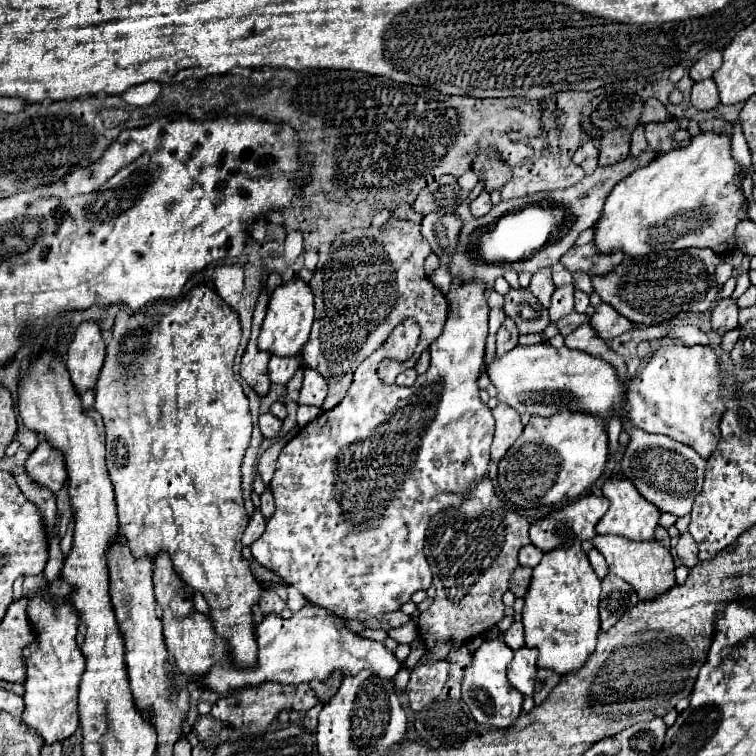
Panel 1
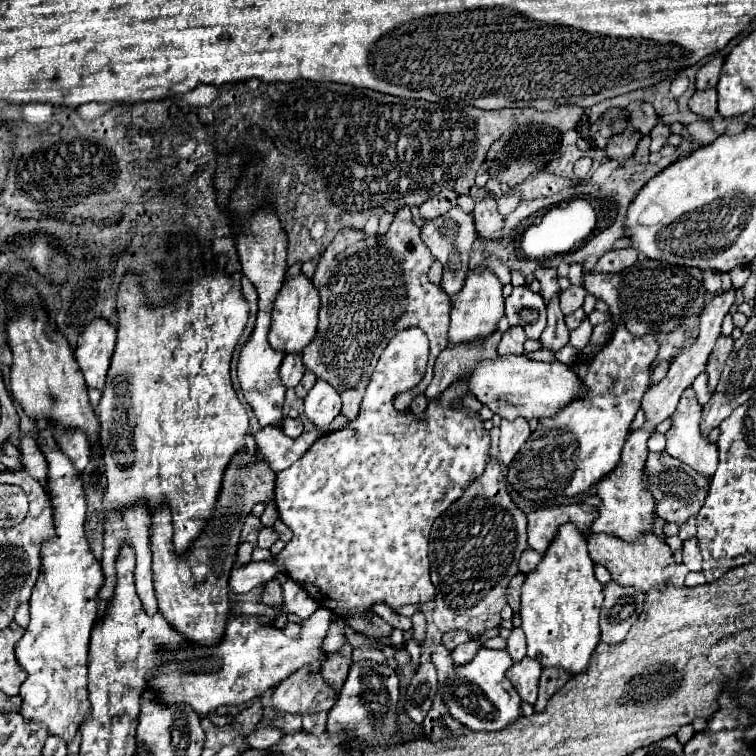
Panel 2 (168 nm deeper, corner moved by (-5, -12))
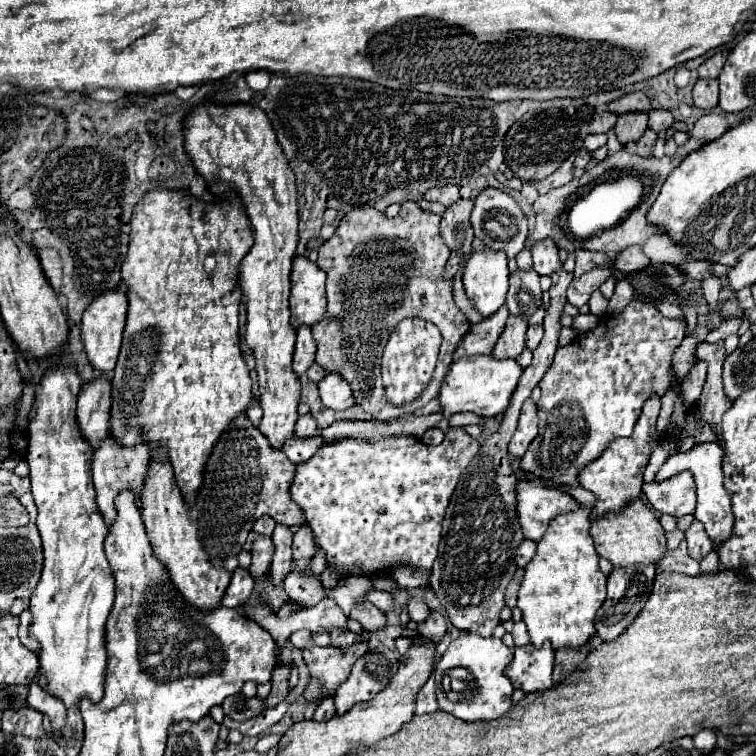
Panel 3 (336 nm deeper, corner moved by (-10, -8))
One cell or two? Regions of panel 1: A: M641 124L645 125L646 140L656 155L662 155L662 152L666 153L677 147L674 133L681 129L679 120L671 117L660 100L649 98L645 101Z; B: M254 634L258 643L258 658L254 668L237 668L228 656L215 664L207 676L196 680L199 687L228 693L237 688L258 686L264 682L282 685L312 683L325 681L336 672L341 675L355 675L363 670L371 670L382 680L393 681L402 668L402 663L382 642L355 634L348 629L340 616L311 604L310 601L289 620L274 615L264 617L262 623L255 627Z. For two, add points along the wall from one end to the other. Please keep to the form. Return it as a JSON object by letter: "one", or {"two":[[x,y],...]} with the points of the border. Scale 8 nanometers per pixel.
{"A":{"two":[[672,118],[668,121],[644,124]]},"B":"one"}

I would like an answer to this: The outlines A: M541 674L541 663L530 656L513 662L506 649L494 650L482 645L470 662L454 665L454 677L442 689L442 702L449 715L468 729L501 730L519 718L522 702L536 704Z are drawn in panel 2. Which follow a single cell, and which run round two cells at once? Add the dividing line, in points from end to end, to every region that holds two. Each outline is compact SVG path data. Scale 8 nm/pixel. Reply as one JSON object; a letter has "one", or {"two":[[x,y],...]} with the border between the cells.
{"A":{"two":[[514,662],[504,675],[522,701]]}}

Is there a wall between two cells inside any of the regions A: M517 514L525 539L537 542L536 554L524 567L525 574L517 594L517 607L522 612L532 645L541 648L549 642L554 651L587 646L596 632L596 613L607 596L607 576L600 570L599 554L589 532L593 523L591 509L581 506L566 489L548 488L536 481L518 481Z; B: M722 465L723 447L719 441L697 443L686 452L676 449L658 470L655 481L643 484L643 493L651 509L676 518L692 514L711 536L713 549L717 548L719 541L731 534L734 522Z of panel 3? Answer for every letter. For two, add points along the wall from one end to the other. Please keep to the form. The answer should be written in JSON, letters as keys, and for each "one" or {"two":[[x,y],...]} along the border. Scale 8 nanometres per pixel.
{"A":{"two":[[580,504],[572,511],[556,515],[547,524],[544,535],[537,543]]},"B":{"two":[[655,481],[666,479],[679,471],[687,469],[693,475],[696,488],[693,514]]}}

